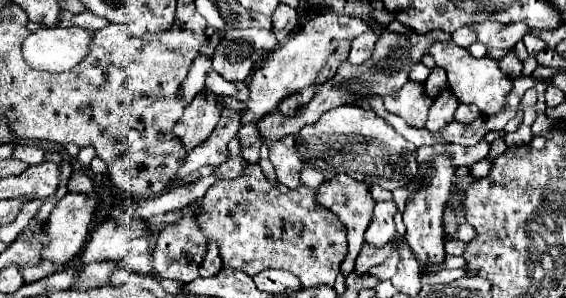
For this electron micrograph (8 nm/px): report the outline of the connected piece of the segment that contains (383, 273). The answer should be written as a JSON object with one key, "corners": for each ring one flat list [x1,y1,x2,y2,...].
{"corners":[[392,256,383,264,380,264,380,266,370,268,368,272,370,272,374,278,378,278,380,282,384,282,384,280,390,280,390,278,392,278,397,271,397,265,399,261,399,257]]}

